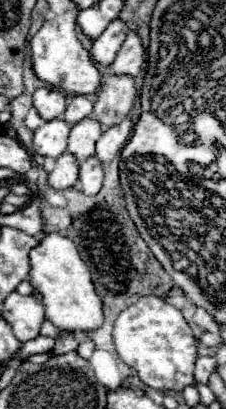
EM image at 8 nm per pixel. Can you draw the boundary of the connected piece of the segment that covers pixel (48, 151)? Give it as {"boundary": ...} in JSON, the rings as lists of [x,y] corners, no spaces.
{"boundary":[[[54,119],[34,133],[34,149],[38,155],[44,157],[60,157],[66,151],[68,145],[68,135],[70,135],[70,123],[62,119]]]}

